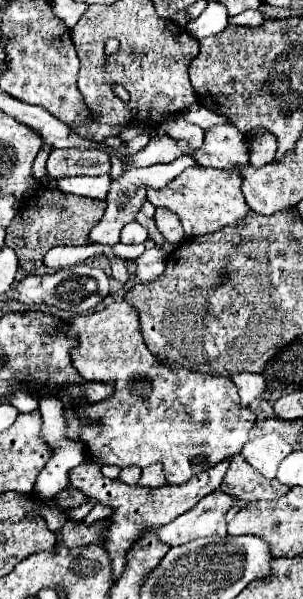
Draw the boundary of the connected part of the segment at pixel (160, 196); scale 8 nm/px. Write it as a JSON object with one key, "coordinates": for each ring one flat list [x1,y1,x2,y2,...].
{"coordinates":[[192,167,176,177,164,189,148,189,148,201,154,207,166,207,176,213,188,237,216,233,228,225,242,221,252,209,242,195,242,177,238,171,212,171,206,167]]}

